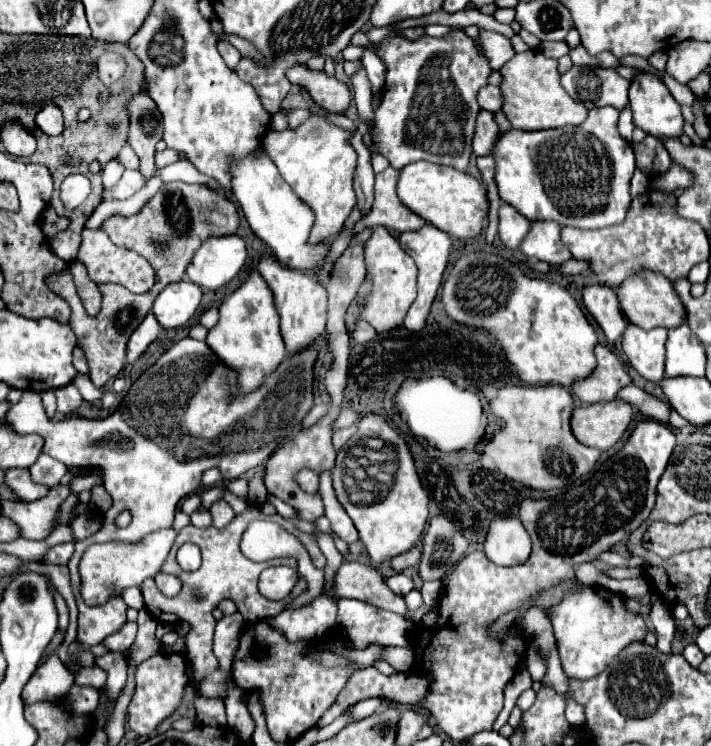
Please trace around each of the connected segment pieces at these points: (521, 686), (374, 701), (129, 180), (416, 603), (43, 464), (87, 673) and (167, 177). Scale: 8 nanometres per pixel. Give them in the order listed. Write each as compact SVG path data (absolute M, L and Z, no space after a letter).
M520 670L520 672L508 682L508 686L506 686L506 690L504 690L504 694L506 694L504 708L502 708L502 712L498 714L498 718L496 718L496 722L494 722L494 730L500 730L500 728L506 724L512 708L516 706L518 696L520 696L524 690L528 690L530 686L532 686L532 678L530 678L530 674L528 674L526 670Z
M368 698L368 700L358 702L356 706L350 708L350 714L352 714L352 720L350 720L350 722L356 722L356 720L362 720L362 718L368 718L372 712L378 710L378 706L382 706L382 700L378 700L378 698Z
M124 170L120 182L112 188L104 188L102 200L126 200L134 192L138 192L146 184L144 176L140 170Z
M413 589L404 597L407 606L408 613L406 614L406 620L413 622L412 616L414 612L423 605L422 596L419 590Z
M42 454L42 456L30 466L32 482L44 484L44 486L48 486L48 488L58 486L60 480L62 480L62 476L64 476L66 472L68 472L68 468L66 468L62 462L54 460L54 458L46 456L46 454Z
M98 666L94 668L82 668L80 674L74 678L76 684L90 684L94 688L102 688L102 684L106 682L106 672Z
M188 160L170 164L166 168L154 170L154 176L158 176L162 182L172 182L172 180L182 180L182 182L190 182L190 184L208 184L210 188L218 190L218 182L212 182L212 178L204 178L204 174L200 174Z

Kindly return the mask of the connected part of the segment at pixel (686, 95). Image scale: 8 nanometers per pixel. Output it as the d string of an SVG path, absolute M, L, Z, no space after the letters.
M664 76L664 84L668 86L668 90L670 90L670 94L674 96L674 100L678 102L678 104L686 104L686 106L692 106L694 104L694 94L690 92L690 88L688 86L684 86L684 84L680 84L680 82L676 82L672 76Z

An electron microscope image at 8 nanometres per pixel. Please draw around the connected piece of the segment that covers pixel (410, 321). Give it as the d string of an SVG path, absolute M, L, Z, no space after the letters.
M424 224L416 232L402 232L398 236L398 242L414 258L414 262L418 266L418 298L410 306L410 310L408 310L406 318L404 318L404 326L408 330L412 330L412 332L420 332L424 328L424 324L426 324L426 318L428 318L430 306L434 302L436 290L438 290L440 282L442 282L442 274L444 274L446 264L448 264L448 254L450 254L452 242L450 242L450 236L448 234L444 234L436 226L428 226L428 224Z

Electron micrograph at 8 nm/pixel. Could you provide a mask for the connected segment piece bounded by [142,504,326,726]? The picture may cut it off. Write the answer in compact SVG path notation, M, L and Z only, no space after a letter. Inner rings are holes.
M250 504L244 512L236 514L234 520L226 526L226 528L216 528L216 526L208 526L208 528L196 528L196 526L186 526L180 530L172 550L168 556L168 574L176 574L180 580L182 580L182 592L176 596L176 598L166 598L164 594L160 594L160 590L156 588L154 584L154 578L148 578L144 580L142 584L142 594L144 594L144 604L146 608L150 610L150 614L158 620L158 622L164 622L164 624L174 624L174 622L180 622L180 620L186 620L190 626L192 626L192 632L190 632L190 652L188 652L188 660L190 660L190 666L192 666L192 676L190 676L190 686L194 688L194 706L196 706L196 720L200 724L206 724L206 726L224 726L226 724L226 714L224 714L224 702L214 696L214 698L208 698L204 696L204 692L200 690L200 684L204 678L208 678L214 670L218 670L218 660L216 656L212 654L212 634L214 634L214 616L212 616L212 610L222 602L222 600L238 600L238 612L244 616L244 620L248 624L252 622L258 622L266 616L272 616L272 614L278 614L282 612L282 608L294 598L294 594L288 596L288 600L282 600L282 602L272 602L268 598L264 598L260 592L258 592L258 576L262 570L266 570L268 566L278 566L278 564L286 564L290 568L296 568L296 560L294 558L280 558L280 560L270 560L270 562L252 562L248 560L242 552L240 552L240 536L242 532L246 530L246 526L252 522L252 520L258 520L258 518L264 518L264 520L272 520L272 522L278 522L284 530L288 530L290 534L298 536L302 540L302 544L306 546L306 550L310 552L310 558L312 558L312 564L316 568L324 568L326 564L326 558L324 554L320 552L318 548L318 542L316 542L316 536L314 534L306 534L302 530L298 530L290 520L282 518L280 514L274 514L274 516L266 516L260 512L260 508L256 504ZM184 542L194 542L200 550L202 550L202 566L196 570L196 572L184 572L178 562L176 562L176 550L184 544Z

